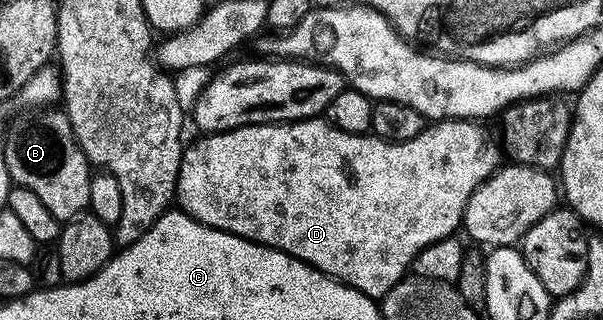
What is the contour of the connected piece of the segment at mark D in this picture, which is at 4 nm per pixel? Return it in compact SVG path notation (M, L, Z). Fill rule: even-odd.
M327 119L293 120L283 124L244 124L229 132L214 132L201 135L184 149L184 157L180 160L180 173L176 183L176 199L179 211L185 212L200 224L216 228L219 232L229 232L241 236L255 244L264 244L267 248L277 248L320 272L349 284L354 290L373 298L382 298L389 290L409 275L416 255L426 246L438 242L442 238L453 235L461 227L466 202L470 202L470 194L478 190L478 186L486 178L490 178L497 168L501 167L502 152L492 145L492 140L484 136L479 123L471 120L446 120L429 123L418 134L418 138L410 138L410 142L393 144L381 140L375 134L346 134L346 130L338 130Z

